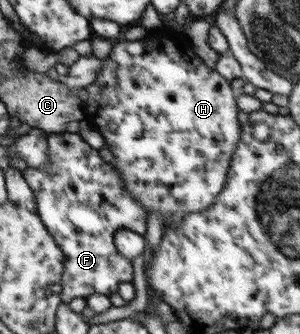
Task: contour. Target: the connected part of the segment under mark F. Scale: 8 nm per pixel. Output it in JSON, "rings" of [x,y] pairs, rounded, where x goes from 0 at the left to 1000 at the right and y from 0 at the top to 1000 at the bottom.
{"rings":[[[167,398],[157,410],[157,458],[177,488],[180,515],[147,515],[133,506],[93,500],[80,527],[110,566],[130,641],[177,701],[190,734],[213,754],[213,817],[203,826],[203,889],[230,910],[250,889],[290,892],[310,877],[377,883],[403,847],[443,844],[443,796],[437,775],[410,769],[383,731],[383,707],[403,686],[433,686],[480,707],[490,692],[493,632],[450,590],[417,569],[410,530],[370,485],[350,485],[330,467],[327,449],[297,437],[263,398]]]}

